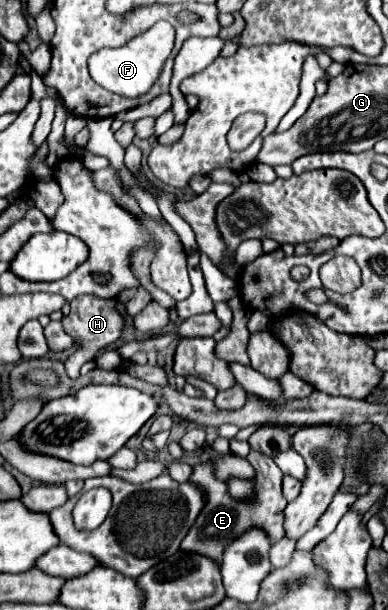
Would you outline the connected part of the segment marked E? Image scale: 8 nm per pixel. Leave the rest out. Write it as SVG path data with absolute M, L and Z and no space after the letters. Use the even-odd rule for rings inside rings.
M249 452L247 460L255 468L255 476L251 478L255 492L251 494L249 500L235 500L229 494L229 484L215 476L215 464L211 460L205 460L205 462L199 462L199 464L193 466L189 482L195 484L203 492L205 506L199 512L199 516L197 516L195 524L191 526L189 534L181 542L183 552L197 552L197 554L207 556L209 560L213 560L217 566L221 566L225 548L233 540L237 540L239 536L249 532L251 528L263 530L271 544L279 542L285 536L285 532L283 532L283 510L287 506L287 500L281 492L283 472L279 470L279 466L269 456L263 456L259 452Z

